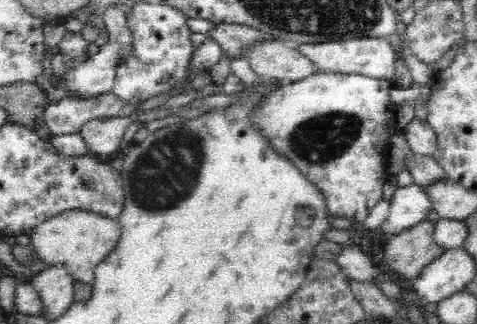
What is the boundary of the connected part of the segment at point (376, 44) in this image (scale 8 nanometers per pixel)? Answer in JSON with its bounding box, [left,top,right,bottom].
[298,36,398,80]

